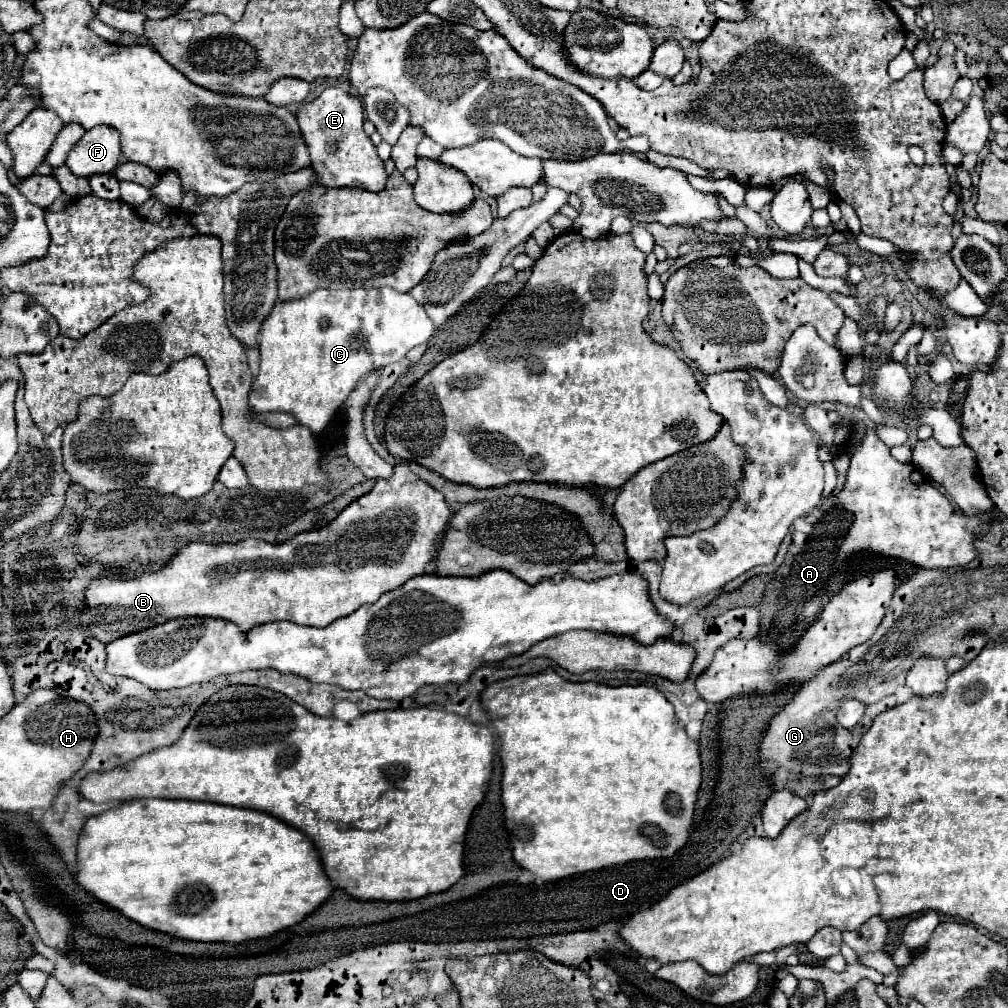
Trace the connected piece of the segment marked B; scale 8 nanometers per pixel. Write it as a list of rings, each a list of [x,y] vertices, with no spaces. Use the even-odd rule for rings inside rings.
[[[396,464],[390,480],[376,480],[374,488],[362,498],[354,500],[328,526],[304,532],[286,544],[268,544],[262,540],[242,540],[236,544],[198,544],[184,546],[166,568],[146,572],[140,578],[96,578],[86,590],[86,612],[82,612],[82,626],[104,644],[134,634],[138,630],[154,628],[174,618],[222,618],[234,622],[242,632],[266,622],[290,620],[308,626],[328,626],[336,618],[348,616],[362,604],[376,602],[382,594],[396,590],[406,580],[424,574],[424,568],[434,560],[442,534],[448,528],[452,510],[444,496],[422,482],[408,464]]]

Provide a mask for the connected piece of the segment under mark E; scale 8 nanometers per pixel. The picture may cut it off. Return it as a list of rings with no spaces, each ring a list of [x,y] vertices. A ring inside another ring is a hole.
[[[326,88],[314,102],[304,104],[296,118],[312,156],[312,168],[320,176],[324,188],[360,186],[370,192],[380,192],[386,186],[388,174],[384,162],[362,128],[364,108],[358,96],[352,96],[342,88]]]

